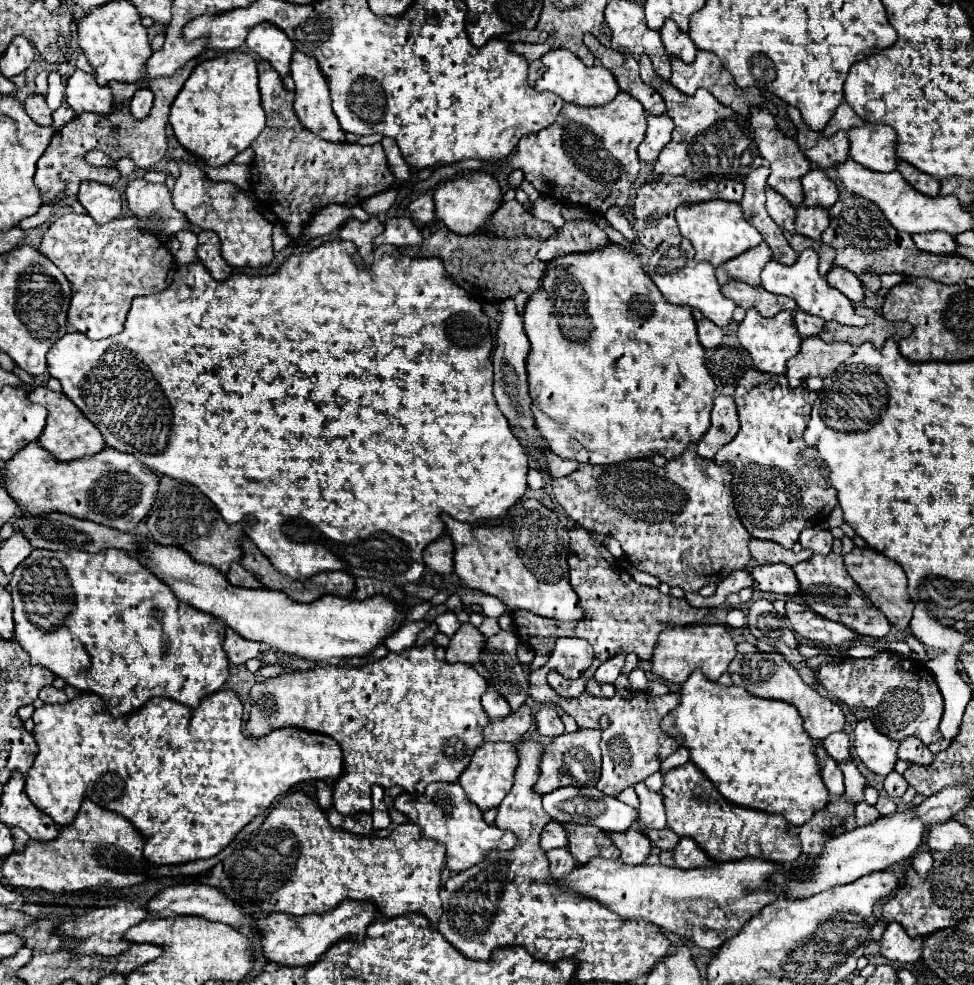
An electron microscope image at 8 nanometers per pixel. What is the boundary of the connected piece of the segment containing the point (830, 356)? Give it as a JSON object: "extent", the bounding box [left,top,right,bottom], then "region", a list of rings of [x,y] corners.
{"extent":[787,337,855,387],"region":[[[807,337],[801,351],[787,363],[789,385],[799,387],[809,377],[829,377],[853,353],[855,349],[849,343],[825,343],[821,337]]]}

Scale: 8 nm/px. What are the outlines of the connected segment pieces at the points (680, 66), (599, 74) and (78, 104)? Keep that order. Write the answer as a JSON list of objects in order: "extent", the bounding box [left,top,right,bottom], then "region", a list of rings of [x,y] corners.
[{"extent":[671,51,751,115],"region":[[[697,51],[697,59],[693,63],[683,63],[677,57],[671,57],[671,83],[685,95],[693,95],[697,89],[707,89],[713,97],[717,97],[723,105],[733,111],[747,115],[751,105],[747,99],[747,91],[739,89],[733,83],[733,77],[723,69],[719,57],[709,51]]]},{"extent":[535,49,619,107],"region":[[[553,49],[553,51],[545,53],[541,57],[541,61],[545,65],[545,73],[535,83],[535,91],[539,91],[539,93],[551,91],[567,103],[585,105],[585,107],[589,107],[589,105],[607,105],[619,93],[617,81],[613,79],[611,71],[605,71],[605,67],[601,67],[601,63],[597,63],[593,67],[587,67],[587,65],[581,63],[581,59],[575,53],[571,53],[567,49]]]},{"extent":[65,69,115,117],"region":[[[79,69],[67,79],[65,101],[77,115],[89,111],[89,113],[107,117],[115,109],[111,89],[107,85],[105,87],[97,85],[93,75],[87,75]]]}]

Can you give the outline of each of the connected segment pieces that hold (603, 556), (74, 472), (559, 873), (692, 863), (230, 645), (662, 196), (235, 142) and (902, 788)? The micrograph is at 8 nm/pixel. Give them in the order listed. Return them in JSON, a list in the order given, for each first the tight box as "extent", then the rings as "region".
[{"extent":[547,527,709,699],"region":[[[571,527],[569,537],[569,575],[571,585],[579,595],[579,603],[585,609],[585,619],[577,623],[553,623],[553,631],[559,633],[559,637],[587,639],[595,649],[595,659],[593,665],[577,681],[567,681],[555,671],[547,675],[547,683],[551,685],[551,689],[565,699],[579,697],[585,691],[585,685],[593,677],[597,667],[613,655],[623,651],[635,653],[639,659],[651,659],[657,637],[663,629],[701,623],[701,619],[709,613],[709,609],[691,607],[687,599],[675,599],[673,595],[663,595],[655,587],[635,583],[635,579],[619,567],[617,559],[607,551],[607,547],[591,539],[583,527]]]},{"extent":[3,443,159,533],"region":[[[29,443],[25,449],[21,449],[17,455],[13,455],[13,459],[5,461],[3,485],[23,513],[29,511],[29,515],[45,515],[45,513],[57,511],[57,513],[73,515],[77,519],[89,519],[93,523],[109,525],[113,529],[131,533],[137,527],[137,523],[147,517],[147,513],[155,501],[155,495],[157,495],[157,481],[159,481],[157,475],[153,471],[149,471],[149,467],[145,467],[141,461],[133,459],[133,455],[113,451],[111,447],[105,447],[103,451],[83,457],[83,459],[59,463],[51,457],[49,451],[41,449],[37,443]]]},{"extent":[547,849,577,881],"region":[[[551,849],[551,851],[547,851],[547,859],[551,863],[551,875],[557,881],[565,879],[565,875],[569,875],[569,871],[573,867],[577,867],[573,855],[569,855],[567,849]]]},{"extent":[673,837,711,869],"region":[[[683,837],[673,853],[675,853],[675,865],[679,869],[695,869],[711,865],[711,859],[705,855],[705,851],[701,851],[701,847],[697,847],[697,843],[693,843],[693,839],[689,837]]]},{"extent":[223,629,261,665],"region":[[[225,629],[225,643],[223,643],[223,649],[229,657],[229,661],[233,665],[241,665],[245,663],[247,659],[253,659],[253,657],[259,657],[261,653],[261,643],[257,641],[249,641],[249,639],[243,639],[241,635],[237,635],[233,629]]]},{"extent":[633,175,743,251],"region":[[[663,175],[651,183],[645,183],[637,189],[637,197],[633,203],[633,229],[637,231],[639,243],[653,251],[661,245],[663,239],[669,235],[679,235],[679,227],[675,225],[675,209],[679,205],[695,205],[711,199],[723,199],[723,201],[735,201],[739,203],[743,199],[743,183],[737,179],[697,179],[687,181],[681,177]]]},{"extent":[169,51,265,167],"region":[[[229,51],[199,63],[171,105],[169,125],[177,141],[209,167],[227,165],[237,153],[247,149],[265,127],[255,59],[247,53]]]},{"extent":[883,771,909,799],"region":[[[891,771],[891,773],[885,777],[883,787],[885,787],[885,793],[887,793],[891,799],[899,799],[899,797],[907,791],[909,785],[907,785],[907,781],[905,781],[903,775],[899,775],[897,771]]]}]

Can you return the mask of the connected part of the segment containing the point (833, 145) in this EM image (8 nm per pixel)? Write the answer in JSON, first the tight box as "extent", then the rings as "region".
{"extent":[797,125,849,169],"region":[[[803,125],[797,129],[797,143],[803,155],[823,169],[841,165],[849,157],[849,141],[845,131],[837,131],[833,137],[825,137],[823,133],[811,131],[807,125]]]}

